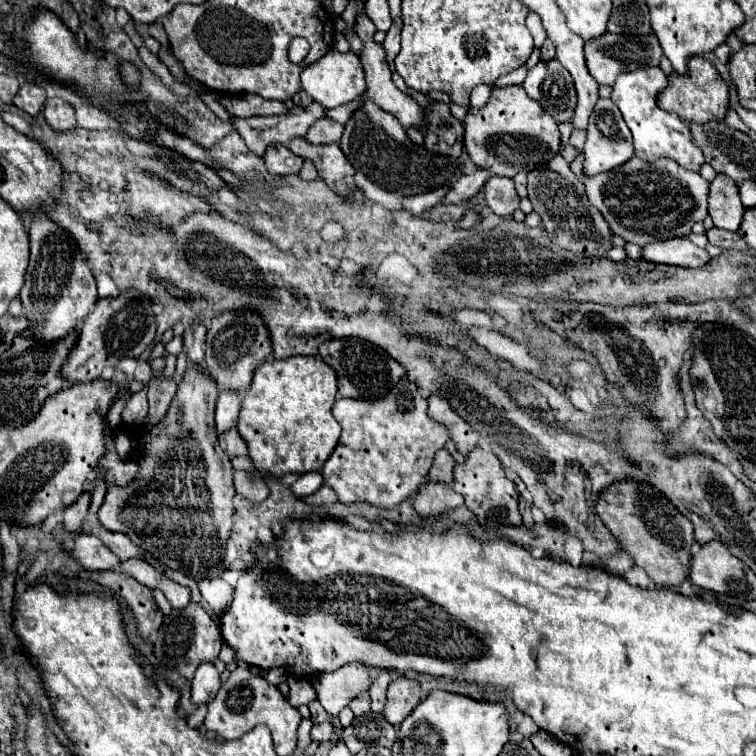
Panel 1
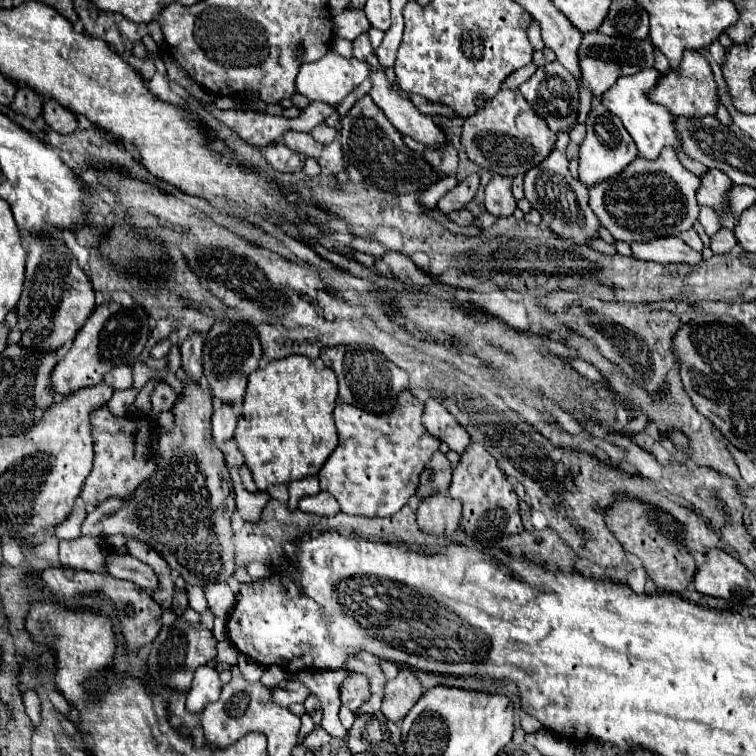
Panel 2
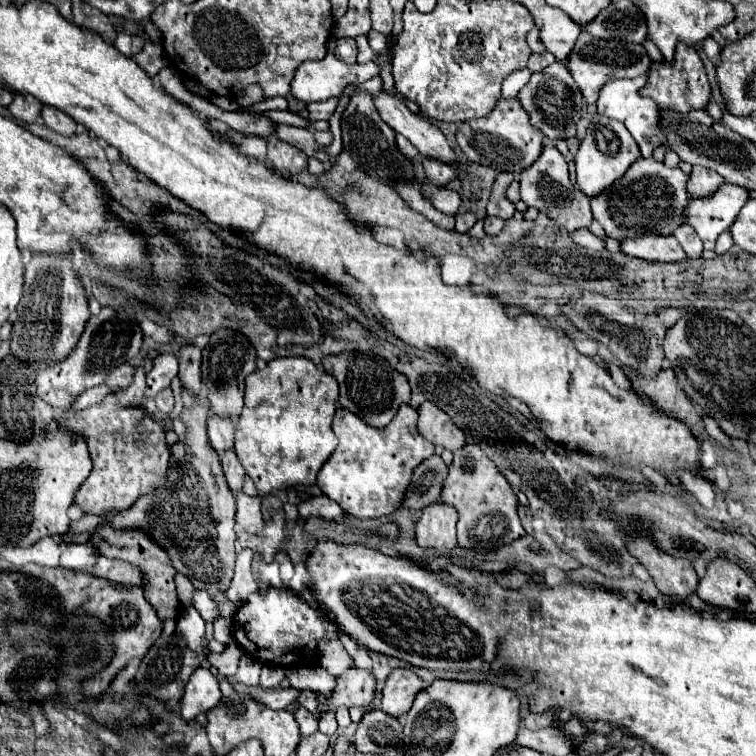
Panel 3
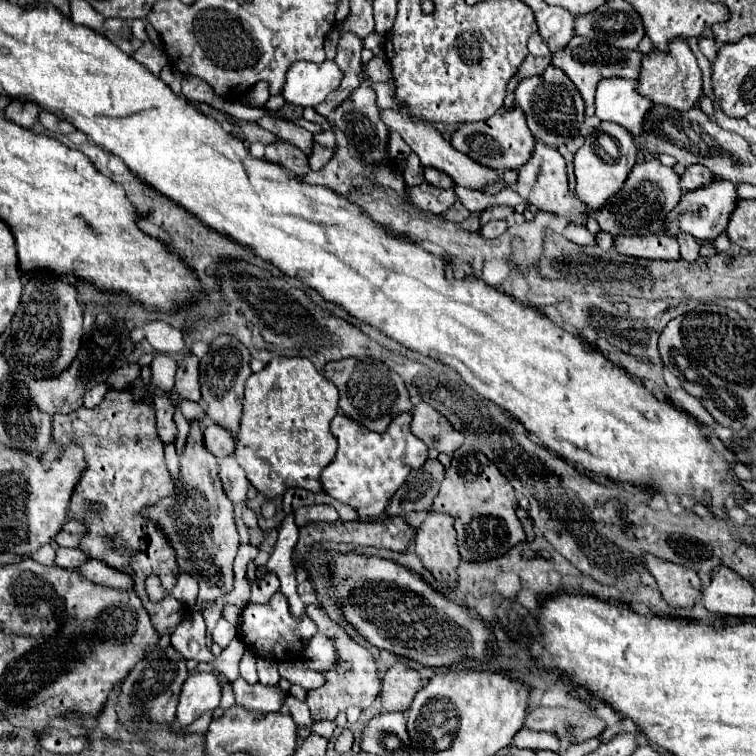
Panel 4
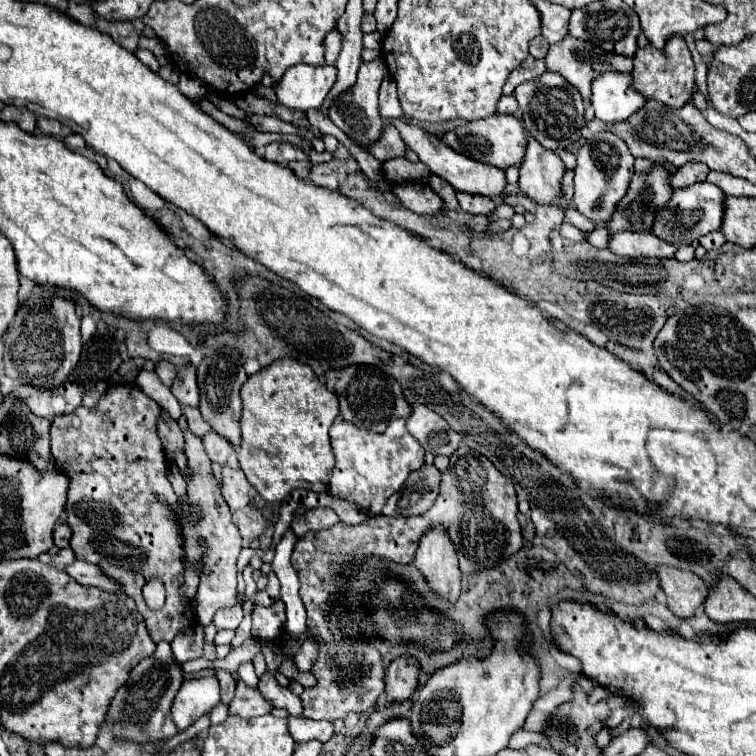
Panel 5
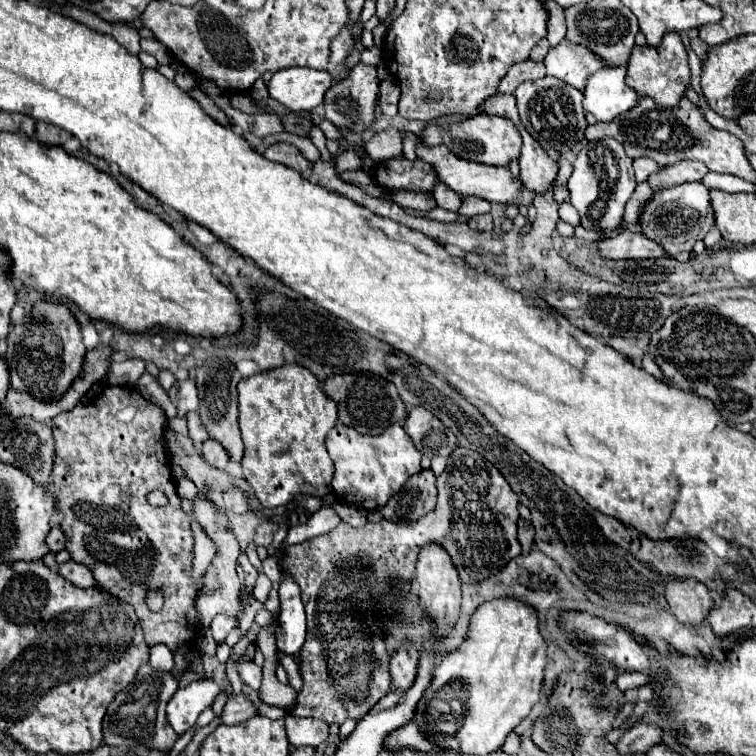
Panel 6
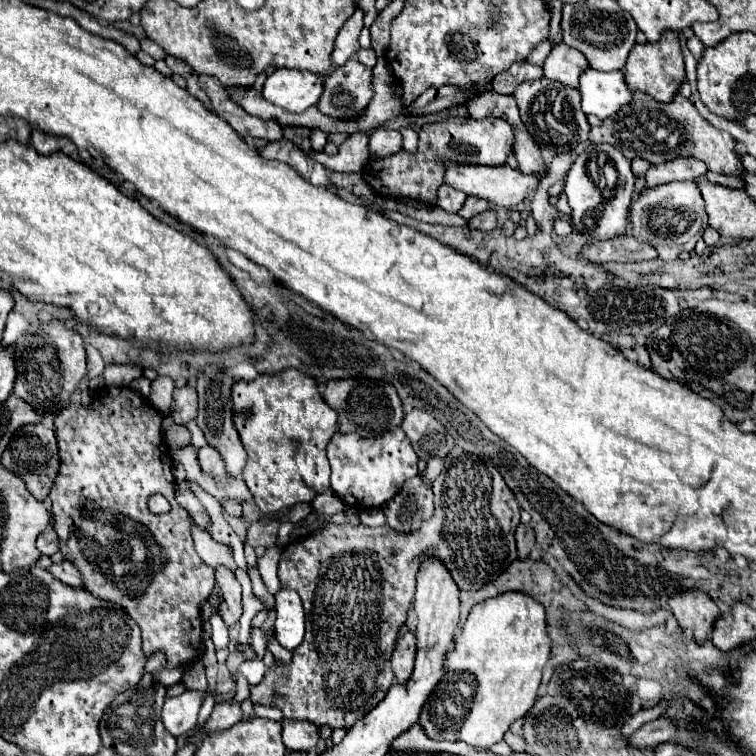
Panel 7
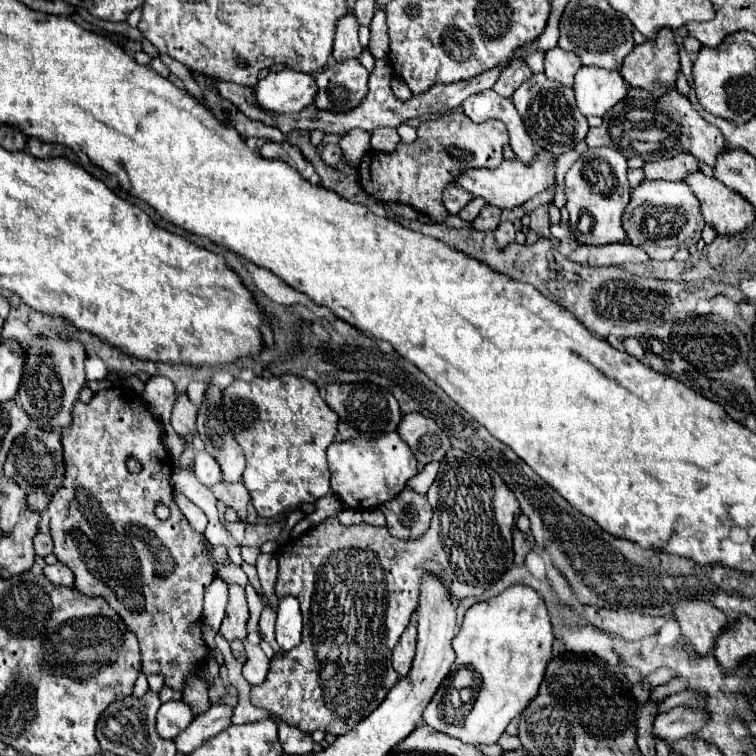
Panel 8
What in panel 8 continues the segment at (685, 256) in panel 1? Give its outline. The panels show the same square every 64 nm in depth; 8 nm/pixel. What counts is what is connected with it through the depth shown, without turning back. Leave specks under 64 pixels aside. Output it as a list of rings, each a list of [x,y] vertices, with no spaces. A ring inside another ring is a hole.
[[[614,242],[608,246],[580,246],[570,256],[572,262],[584,266],[620,266],[626,262],[648,262],[650,256],[630,242]]]

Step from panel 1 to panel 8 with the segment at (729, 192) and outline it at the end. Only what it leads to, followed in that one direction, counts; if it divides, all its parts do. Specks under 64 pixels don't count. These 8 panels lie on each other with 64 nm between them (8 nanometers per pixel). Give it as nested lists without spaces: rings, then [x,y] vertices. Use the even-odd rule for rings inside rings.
[[[678,154],[670,160],[648,162],[644,166],[646,180],[684,180],[692,172],[700,172],[700,162],[690,154]]]

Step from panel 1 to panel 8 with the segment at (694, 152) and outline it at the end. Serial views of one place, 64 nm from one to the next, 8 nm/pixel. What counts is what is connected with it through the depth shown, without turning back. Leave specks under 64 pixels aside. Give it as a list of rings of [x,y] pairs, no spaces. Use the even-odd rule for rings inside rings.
[[[582,66],[576,74],[576,104],[584,116],[604,116],[626,98],[628,86],[616,70],[594,70]]]

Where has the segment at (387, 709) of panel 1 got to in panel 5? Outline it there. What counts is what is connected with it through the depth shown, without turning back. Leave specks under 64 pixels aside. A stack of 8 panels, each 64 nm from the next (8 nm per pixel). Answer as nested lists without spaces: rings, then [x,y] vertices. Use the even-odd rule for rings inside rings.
[[[396,658],[386,674],[384,674],[384,684],[386,684],[386,702],[396,704],[396,702],[406,702],[412,698],[414,690],[418,688],[418,664],[412,658]]]

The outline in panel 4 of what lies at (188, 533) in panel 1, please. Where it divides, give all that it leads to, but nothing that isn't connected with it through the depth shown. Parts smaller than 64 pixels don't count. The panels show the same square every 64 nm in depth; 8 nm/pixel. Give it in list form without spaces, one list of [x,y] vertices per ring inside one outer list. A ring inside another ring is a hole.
[[[198,420],[190,422],[190,434],[180,452],[180,474],[174,482],[174,496],[160,498],[158,504],[146,506],[146,510],[142,510],[142,518],[156,522],[156,526],[166,534],[168,544],[174,546],[180,570],[198,580],[198,610],[206,602],[214,602],[216,598],[232,590],[232,562],[240,544],[234,524],[234,506],[224,494],[216,456],[210,454],[204,446],[204,436]],[[68,520],[62,528],[62,532],[58,534],[56,538],[56,544],[58,546],[70,546],[70,548],[76,548],[80,544],[80,540],[84,538],[86,534],[86,524],[84,522],[78,522],[78,520]]]

